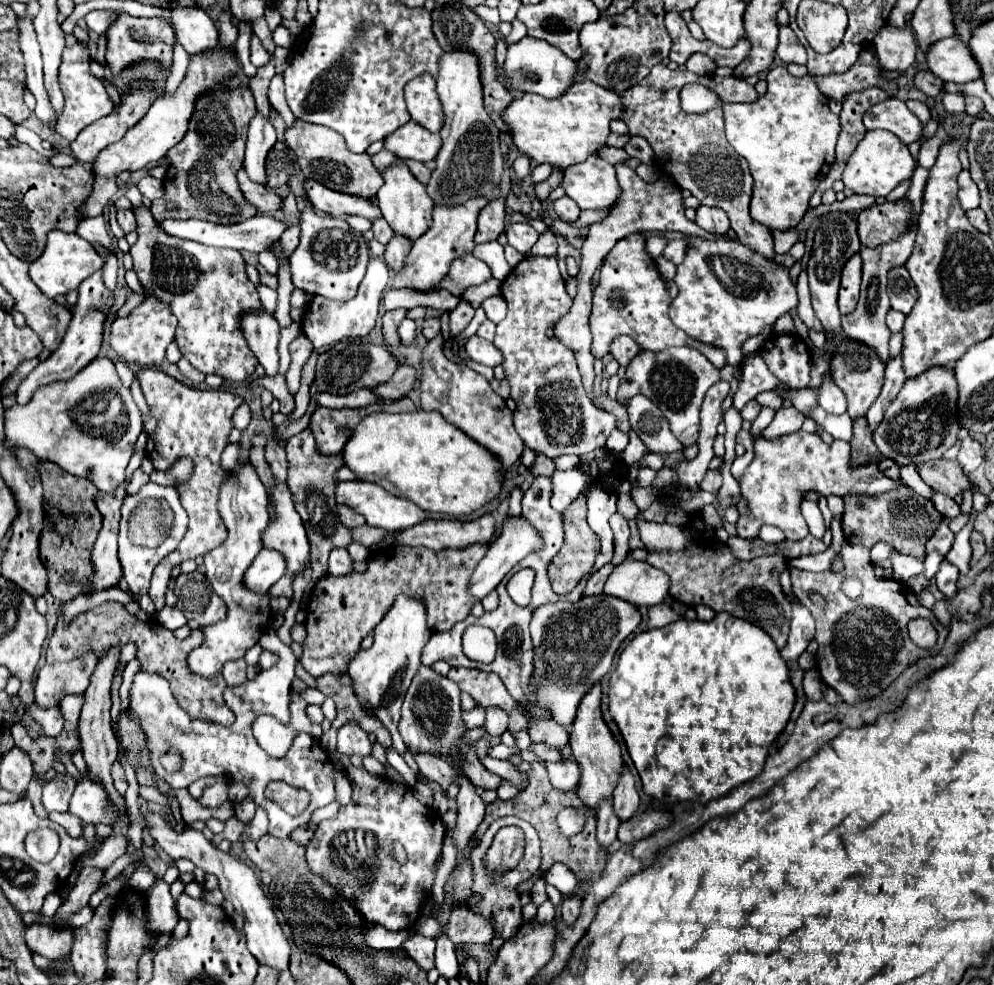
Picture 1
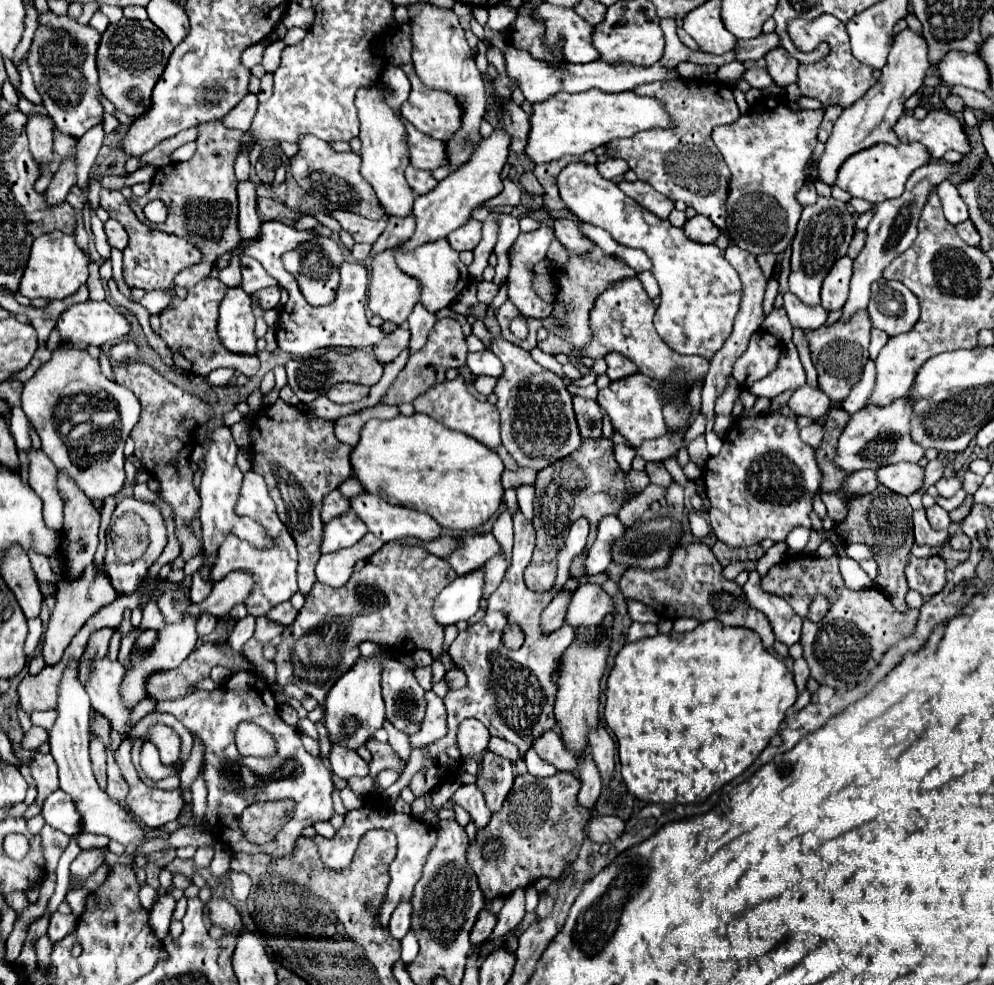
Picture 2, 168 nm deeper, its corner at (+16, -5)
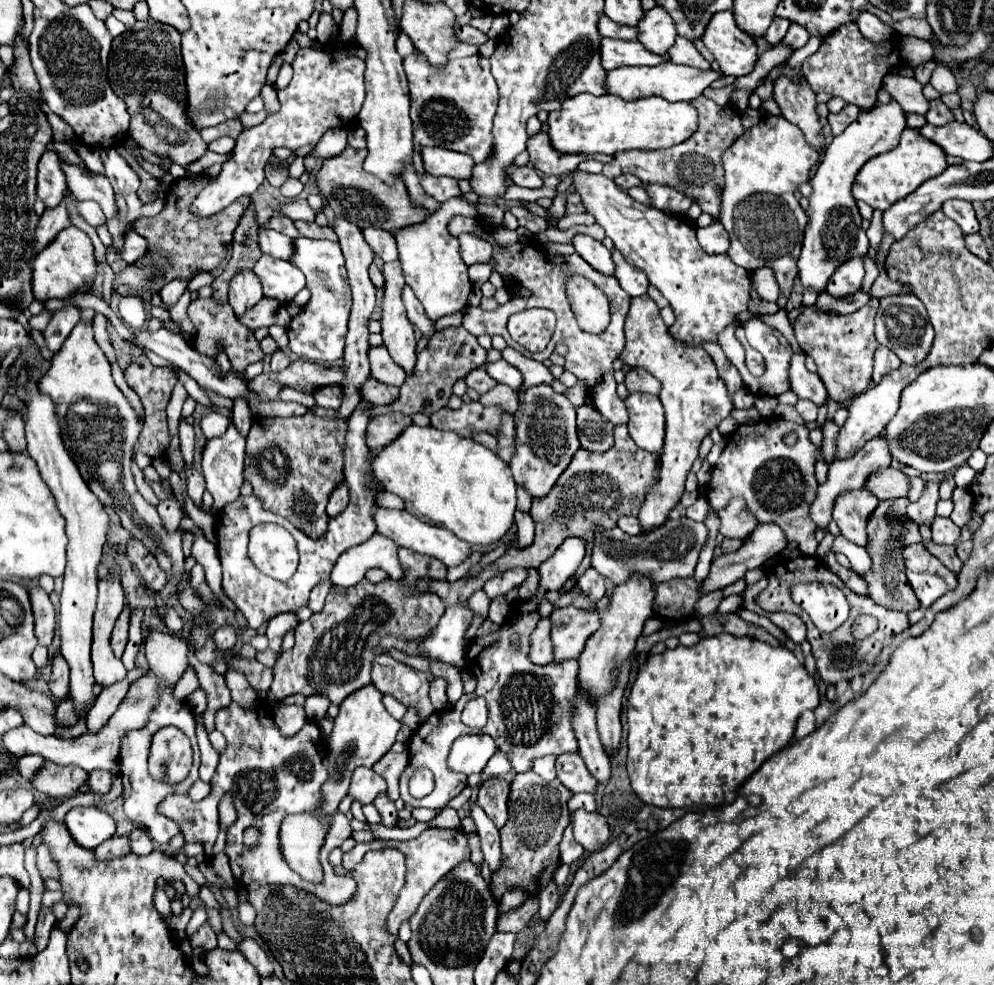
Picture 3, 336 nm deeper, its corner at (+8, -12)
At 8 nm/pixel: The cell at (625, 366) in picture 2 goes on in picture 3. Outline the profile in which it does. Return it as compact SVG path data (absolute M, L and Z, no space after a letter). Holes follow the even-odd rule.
M632 369L626 373L626 389L630 393L638 391L638 393L652 393L652 395L658 395L660 393L660 383L656 377L652 377L648 371L644 369Z

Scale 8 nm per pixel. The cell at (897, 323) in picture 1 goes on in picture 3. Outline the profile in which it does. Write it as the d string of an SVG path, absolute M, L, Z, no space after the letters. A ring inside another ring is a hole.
M878 345L876 353L874 353L874 375L872 375L872 381L880 383L882 375L888 373L890 369L896 369L898 365L900 365L900 359L894 355L894 351L884 347L884 345Z

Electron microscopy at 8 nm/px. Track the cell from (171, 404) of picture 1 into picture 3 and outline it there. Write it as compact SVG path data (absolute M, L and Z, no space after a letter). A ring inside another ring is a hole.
M146 355L136 357L124 371L124 379L130 385L130 389L140 397L144 405L144 429L140 439L136 441L136 451L150 455L152 459L166 459L168 447L170 447L170 431L168 431L168 421L166 421L166 405L170 401L170 393L178 381L178 377L164 367L156 367L148 361Z

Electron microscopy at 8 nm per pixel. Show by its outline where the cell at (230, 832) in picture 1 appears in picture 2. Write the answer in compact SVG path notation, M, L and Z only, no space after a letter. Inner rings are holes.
M202 846L202 848L196 850L196 854L194 854L192 860L194 860L194 864L198 868L208 868L210 862L212 862L212 858L214 858L214 846Z

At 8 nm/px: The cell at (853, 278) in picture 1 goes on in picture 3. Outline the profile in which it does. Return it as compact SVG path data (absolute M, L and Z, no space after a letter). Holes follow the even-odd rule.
M850 259L848 263L842 263L836 273L832 275L826 293L834 299L846 299L854 295L856 291L862 289L862 279L864 279L864 265L862 259Z

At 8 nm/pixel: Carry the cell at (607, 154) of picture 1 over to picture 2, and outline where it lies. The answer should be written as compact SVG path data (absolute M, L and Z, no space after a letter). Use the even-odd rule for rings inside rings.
M620 158L606 160L606 162L598 164L598 172L600 172L604 178L612 180L612 178L616 178L616 176L622 176L624 172L628 172L628 164L626 164L624 160L620 160Z

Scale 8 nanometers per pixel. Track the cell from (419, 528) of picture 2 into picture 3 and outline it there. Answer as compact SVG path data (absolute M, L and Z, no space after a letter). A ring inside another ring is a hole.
M378 507L376 513L374 513L374 521L376 521L378 533L384 535L384 537L390 537L398 547L406 547L406 549L412 549L412 551L416 551L416 553L436 557L436 559L440 559L446 567L460 565L460 563L468 557L468 553L470 553L470 545L464 543L462 539L456 539L456 535L454 535L452 531L448 531L448 529L444 529L444 527L438 527L438 525L422 523L420 519L416 519L416 517L410 515L408 511Z

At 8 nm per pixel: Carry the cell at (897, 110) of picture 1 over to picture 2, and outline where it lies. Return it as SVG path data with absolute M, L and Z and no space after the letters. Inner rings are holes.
M930 110L924 120L902 114L894 130L900 142L922 142L934 160L942 158L948 150L956 150L960 154L970 152L962 120L948 110Z

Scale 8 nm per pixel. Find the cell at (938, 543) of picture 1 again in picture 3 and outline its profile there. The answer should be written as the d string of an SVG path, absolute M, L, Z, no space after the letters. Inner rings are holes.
M928 481L922 497L916 503L910 503L906 509L906 515L914 519L920 527L932 525L932 519L936 515L936 503L938 503L938 481Z

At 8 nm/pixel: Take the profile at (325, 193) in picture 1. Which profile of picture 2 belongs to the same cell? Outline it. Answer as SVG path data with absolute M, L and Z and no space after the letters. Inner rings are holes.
M338 210L332 212L332 216L340 222L340 226L352 234L354 242L366 242L366 244L374 244L378 240L378 236L384 232L386 228L386 218L382 220L368 220L364 216L356 216L352 212L346 210Z

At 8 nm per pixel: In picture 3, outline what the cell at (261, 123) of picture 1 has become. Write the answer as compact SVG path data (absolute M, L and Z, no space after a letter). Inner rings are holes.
M260 229L258 243L260 243L262 253L270 253L276 259L288 259L288 255L292 255L292 239L278 231Z

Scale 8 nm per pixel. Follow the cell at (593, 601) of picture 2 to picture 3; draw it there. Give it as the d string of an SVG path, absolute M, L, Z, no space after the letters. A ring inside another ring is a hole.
M574 605L552 611L552 645L554 661L578 659L586 639L600 629L598 611L576 609Z

